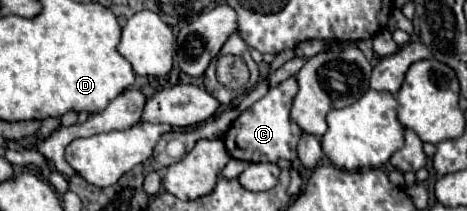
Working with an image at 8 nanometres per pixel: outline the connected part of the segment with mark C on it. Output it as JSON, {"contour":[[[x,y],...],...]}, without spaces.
{"contour":[[[290,77],[284,83],[272,87],[260,101],[256,101],[236,121],[232,121],[224,137],[228,153],[234,159],[248,163],[276,163],[280,159],[296,161],[298,159],[296,148],[302,135],[302,130],[290,119],[290,109],[296,91],[298,83],[294,77]]]}

